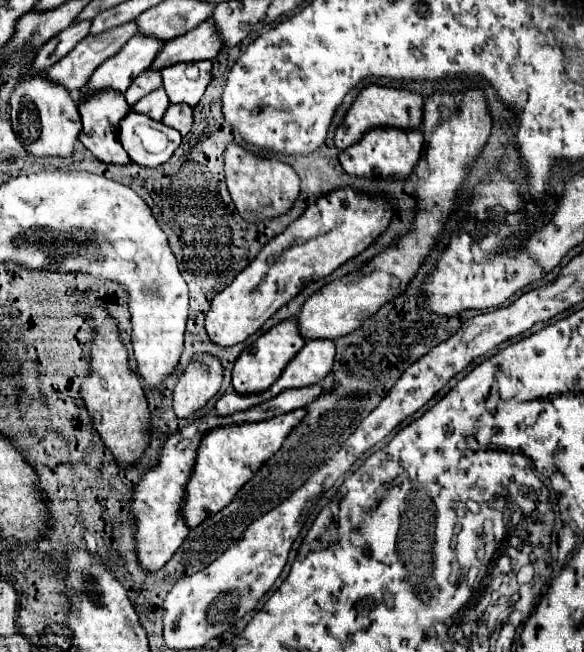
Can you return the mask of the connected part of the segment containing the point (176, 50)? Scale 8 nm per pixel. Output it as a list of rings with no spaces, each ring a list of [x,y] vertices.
[[[205,20],[193,32],[187,32],[179,38],[167,40],[159,54],[155,56],[151,70],[163,70],[177,62],[197,62],[197,60],[211,60],[221,50],[221,36],[211,20]]]

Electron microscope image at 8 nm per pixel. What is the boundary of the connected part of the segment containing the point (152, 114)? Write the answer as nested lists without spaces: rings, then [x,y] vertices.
[[[157,88],[155,92],[151,92],[151,94],[147,94],[145,98],[141,98],[141,100],[133,106],[133,110],[139,112],[139,114],[149,116],[151,120],[161,120],[163,114],[165,114],[165,110],[169,108],[169,104],[171,104],[171,102],[169,102],[165,90],[163,90],[163,88]]]

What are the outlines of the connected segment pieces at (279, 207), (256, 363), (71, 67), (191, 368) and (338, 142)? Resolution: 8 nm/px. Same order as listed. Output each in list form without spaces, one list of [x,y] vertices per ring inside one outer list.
[[[229,144],[225,150],[225,176],[233,204],[243,218],[255,218],[255,214],[261,218],[281,216],[293,206],[301,192],[299,176],[291,166],[273,158],[259,158],[237,144]]]
[[[283,320],[275,324],[273,328],[263,332],[251,348],[245,348],[237,358],[233,366],[233,388],[243,394],[253,394],[269,388],[281,376],[287,362],[301,350],[303,344],[305,344],[305,338],[301,336],[295,320]]]
[[[129,22],[97,36],[85,36],[67,56],[45,72],[47,80],[63,86],[67,92],[83,88],[93,70],[125,46],[125,42],[135,34],[133,28],[135,24]]]
[[[199,354],[179,376],[173,390],[173,410],[179,418],[189,418],[213,398],[223,382],[223,366],[213,354]]]
[[[369,86],[365,88],[355,102],[351,104],[343,124],[335,132],[335,146],[339,150],[345,150],[353,144],[357,144],[367,132],[377,128],[399,128],[399,130],[419,130],[423,124],[423,98],[415,92],[395,90],[395,88],[381,88],[381,86]]]

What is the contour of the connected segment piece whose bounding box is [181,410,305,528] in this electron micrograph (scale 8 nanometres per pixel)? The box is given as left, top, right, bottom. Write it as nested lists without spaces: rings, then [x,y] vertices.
[[[293,410],[289,414],[273,416],[261,422],[219,426],[205,432],[197,448],[195,466],[187,480],[185,496],[181,502],[181,516],[187,522],[187,526],[195,528],[209,514],[219,512],[225,504],[229,504],[229,500],[233,500],[233,494],[237,494],[241,484],[245,484],[245,480],[253,476],[257,466],[261,466],[269,456],[273,456],[273,452],[281,448],[291,428],[295,428],[301,422],[301,416],[305,416],[305,410]]]

